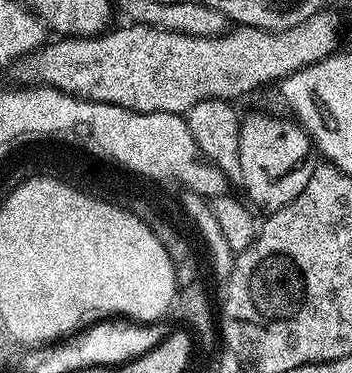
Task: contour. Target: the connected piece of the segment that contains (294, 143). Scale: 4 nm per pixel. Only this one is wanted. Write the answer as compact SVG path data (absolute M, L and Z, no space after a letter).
M250 113L241 118L239 127L239 159L240 182L246 188L246 193L265 211L273 211L292 203L296 195L304 189L309 176L312 175L316 164L315 158L306 157L312 153L310 136L302 130L302 126L289 116L273 117L270 113Z

